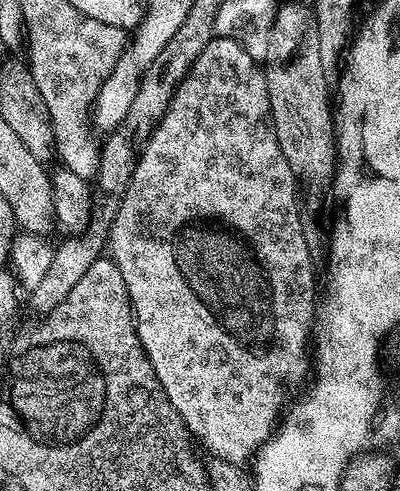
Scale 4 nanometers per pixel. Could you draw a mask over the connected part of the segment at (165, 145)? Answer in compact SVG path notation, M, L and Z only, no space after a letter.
M217 36L199 54L185 80L178 86L169 109L150 134L149 141L137 160L135 174L131 174L127 190L116 201L113 225L107 241L111 259L119 266L119 274L123 274L129 300L133 303L133 320L137 324L139 342L171 406L175 406L190 436L202 449L205 447L210 452L210 457L241 466L249 455L250 459L260 452L261 446L268 442L278 427L279 417L283 412L281 403L285 400L284 380L301 380L308 372L310 375L311 333L314 331L313 299L316 296L318 299L319 288L313 285L315 258L307 250L307 242L301 229L302 219L299 211L299 185L291 174L291 166L287 166L286 158L283 158L283 153L279 150L279 142L276 141L272 126L271 103L262 65L251 54L247 54L247 50L239 42L229 40L226 36Z

